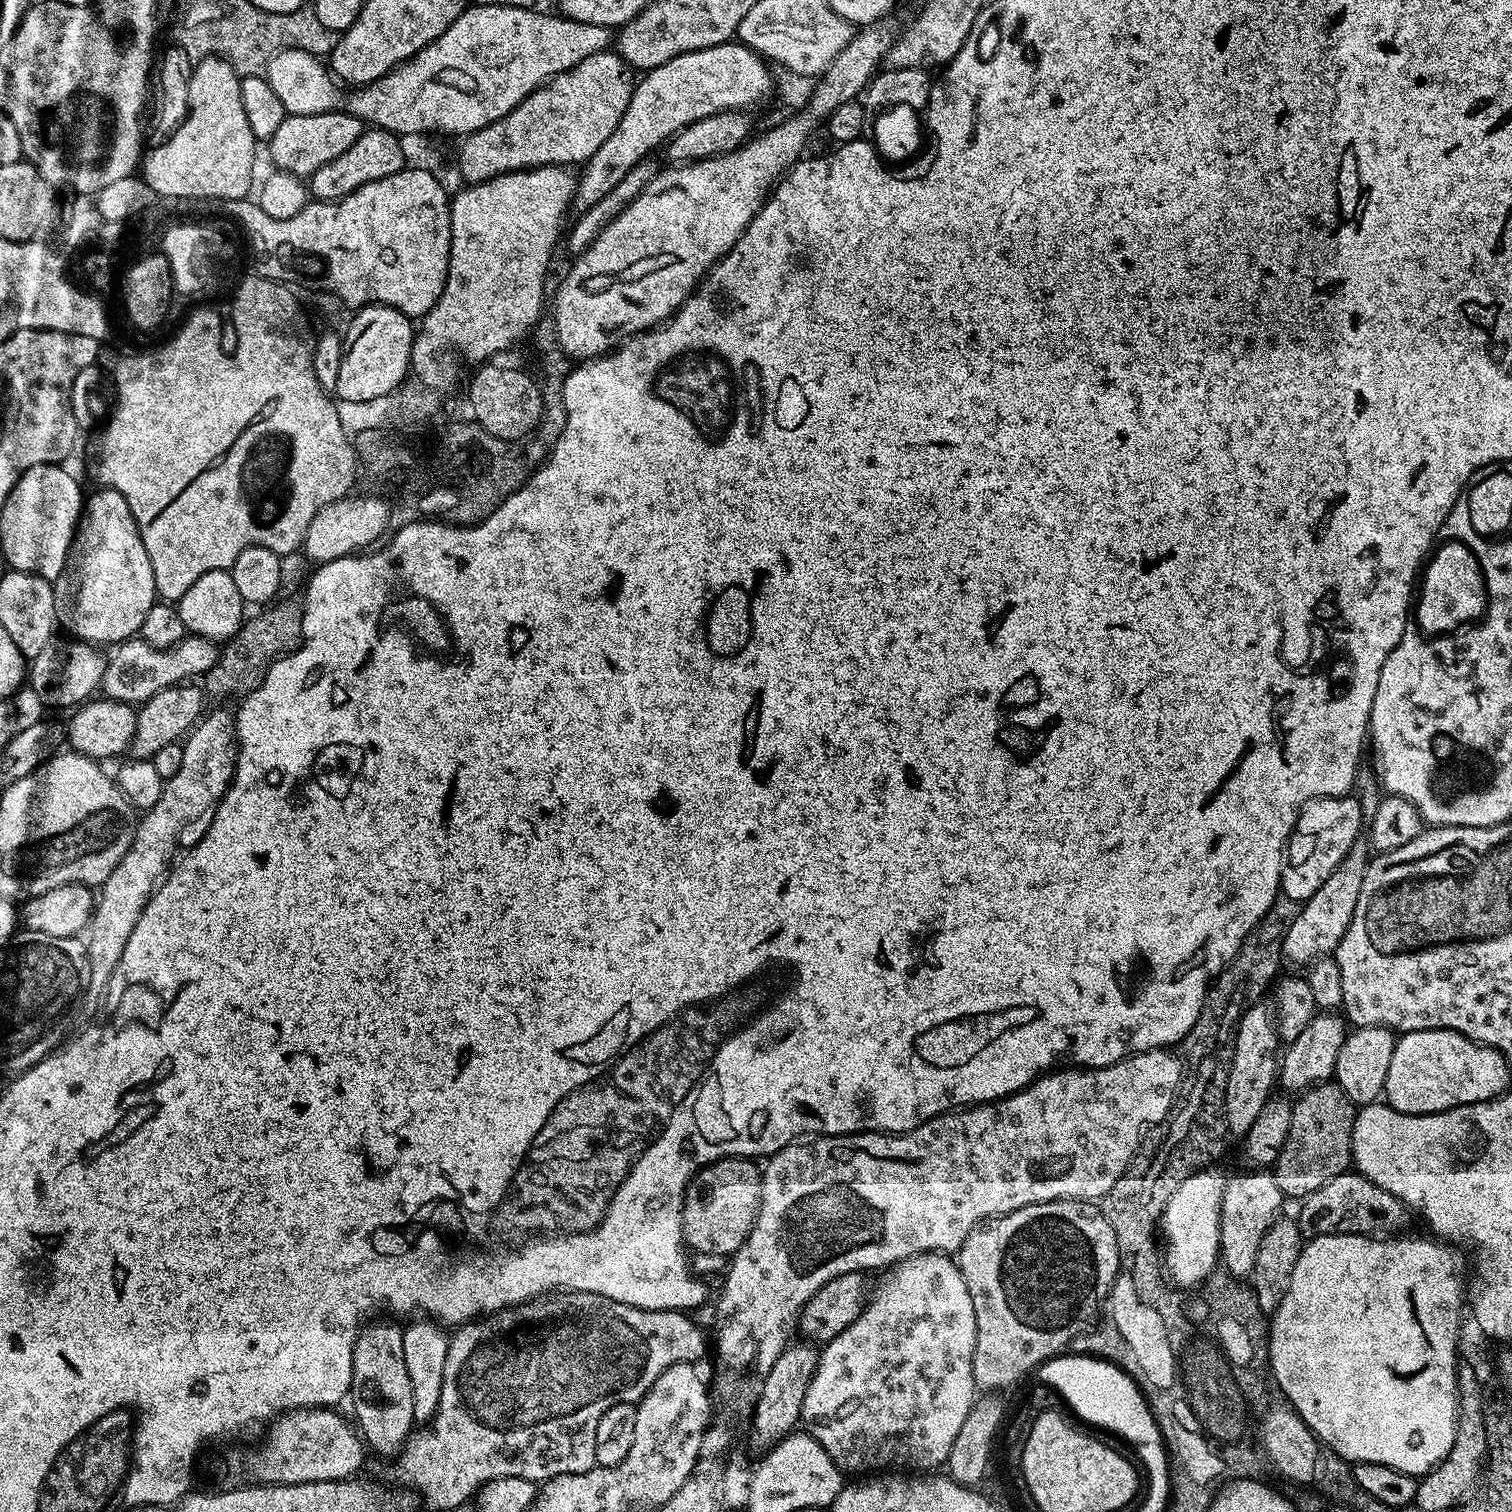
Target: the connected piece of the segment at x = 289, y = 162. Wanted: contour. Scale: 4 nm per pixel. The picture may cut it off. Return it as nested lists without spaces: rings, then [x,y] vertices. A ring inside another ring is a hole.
[[[333,110],[301,116],[285,115],[282,126],[274,130],[266,148],[272,155],[271,163],[297,178],[311,178],[326,162],[334,162],[342,150],[350,150],[362,131],[362,122],[347,110]]]

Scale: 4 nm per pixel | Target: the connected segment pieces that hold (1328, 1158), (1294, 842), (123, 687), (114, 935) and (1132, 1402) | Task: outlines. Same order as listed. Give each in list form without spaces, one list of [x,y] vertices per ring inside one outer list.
[[[1319,1082],[1303,1089],[1292,1104],[1290,1134],[1274,1165],[1274,1175],[1285,1197],[1303,1198],[1335,1176],[1349,1171],[1352,1164],[1352,1127],[1357,1105],[1335,1082]]]
[[[1352,794],[1319,796],[1302,806],[1292,837],[1288,839],[1284,868],[1280,871],[1280,890],[1287,899],[1297,902],[1309,900],[1314,890],[1334,874],[1349,849],[1361,837],[1360,816],[1359,799]]]
[[[185,635],[184,639],[174,649],[161,650],[146,643],[145,640],[133,638],[122,640],[111,651],[110,672],[116,675],[116,680],[105,679],[102,692],[105,697],[118,699],[123,704],[139,706],[158,694],[163,688],[179,685],[187,676],[203,677],[216,664],[218,648],[213,641],[204,636]]]
[[[222,712],[207,716],[193,727],[183,741],[184,754],[178,774],[167,777],[156,805],[141,815],[144,817],[139,817],[134,829],[133,844],[99,889],[98,899],[92,909],[92,919],[86,929],[92,971],[86,1000],[92,1004],[103,998],[112,975],[117,975],[122,950],[126,950],[126,942],[130,942],[130,934],[134,934],[134,926],[148,904],[148,899],[165,879],[177,855],[176,843],[179,842],[184,828],[208,828],[217,806],[224,799],[224,793],[228,791],[228,785],[232,783],[238,751],[233,717]]]
[[[1060,1354],[1045,1361],[1037,1369],[1039,1383],[1055,1389],[1062,1400],[1084,1420],[1102,1428],[1112,1430],[1137,1448],[1145,1473],[1158,1472],[1158,1468],[1169,1468],[1165,1443],[1153,1418],[1147,1400],[1140,1388],[1119,1367],[1099,1357],[1086,1354]]]

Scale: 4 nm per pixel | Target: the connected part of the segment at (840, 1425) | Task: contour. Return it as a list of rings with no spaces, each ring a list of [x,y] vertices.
[[[921,1252],[918,1256],[909,1256],[908,1259],[891,1265],[883,1276],[884,1281],[877,1286],[872,1301],[868,1300],[855,1313],[855,1319],[840,1332],[839,1336],[823,1345],[800,1411],[800,1424],[803,1431],[818,1441],[822,1450],[826,1450],[826,1454],[844,1474],[848,1472],[880,1474],[885,1470],[936,1470],[939,1469],[936,1468],[939,1464],[940,1467],[947,1465],[954,1440],[958,1438],[958,1432],[962,1430],[962,1422],[966,1422],[966,1414],[970,1414],[978,1396],[978,1385],[972,1373],[972,1359],[976,1345],[974,1302],[970,1302],[970,1290],[966,1290],[966,1282],[960,1273],[959,1263],[948,1254]]]

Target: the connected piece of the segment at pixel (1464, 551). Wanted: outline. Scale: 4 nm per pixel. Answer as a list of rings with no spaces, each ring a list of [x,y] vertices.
[[[1463,542],[1451,543],[1444,544],[1441,548],[1439,545],[1427,561],[1418,588],[1418,599],[1414,604],[1415,627],[1417,624],[1421,637],[1430,641],[1453,640],[1463,631],[1474,630],[1484,620],[1488,620],[1484,606],[1484,598],[1488,596],[1488,572],[1480,565],[1479,553]]]

